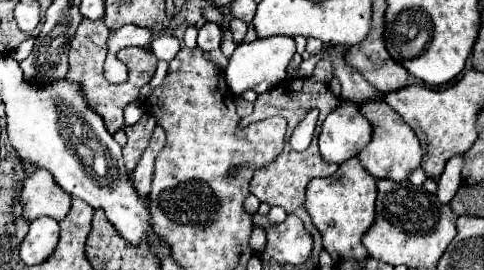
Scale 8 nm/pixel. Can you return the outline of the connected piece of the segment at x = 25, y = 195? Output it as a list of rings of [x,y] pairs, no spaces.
[[[35,169],[19,191],[19,203],[23,207],[23,219],[33,221],[37,217],[53,217],[63,221],[71,209],[71,197],[57,187],[53,175],[45,169]]]

